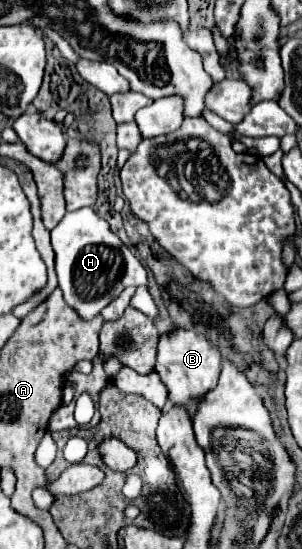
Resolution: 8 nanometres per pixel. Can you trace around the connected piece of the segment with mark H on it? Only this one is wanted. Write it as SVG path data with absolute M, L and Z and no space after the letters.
M81 208L77 212L67 212L59 226L51 230L51 244L55 250L55 270L59 278L59 288L63 290L65 302L77 310L85 320L101 312L123 288L127 286L147 286L147 270L135 258L135 254L111 232L109 224L99 218L93 208Z

